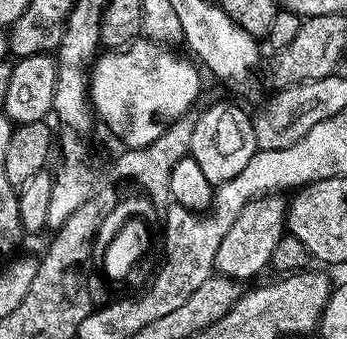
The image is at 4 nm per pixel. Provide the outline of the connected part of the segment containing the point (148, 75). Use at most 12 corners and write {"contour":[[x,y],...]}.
{"contour":[[161,42],[106,50],[92,109],[133,148],[182,122],[199,67]]}

